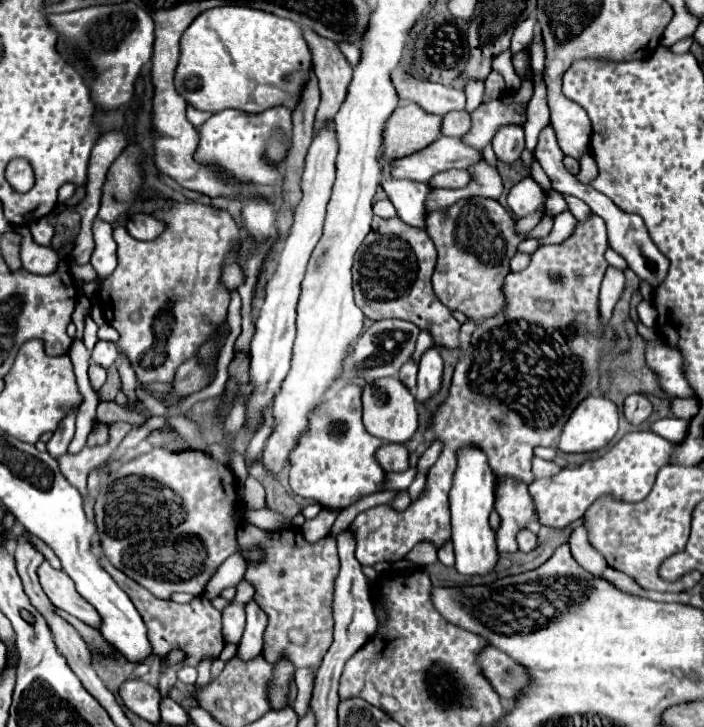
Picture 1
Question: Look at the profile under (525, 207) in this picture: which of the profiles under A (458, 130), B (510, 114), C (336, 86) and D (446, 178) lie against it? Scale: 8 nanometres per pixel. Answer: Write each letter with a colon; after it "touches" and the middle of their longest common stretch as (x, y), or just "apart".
A: apart
B: apart
C: apart
D: apart

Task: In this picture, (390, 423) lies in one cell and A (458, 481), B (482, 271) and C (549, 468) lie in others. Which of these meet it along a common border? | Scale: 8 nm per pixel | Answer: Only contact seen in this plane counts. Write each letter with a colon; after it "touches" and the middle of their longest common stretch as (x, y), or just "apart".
A: apart
B: apart
C: apart

